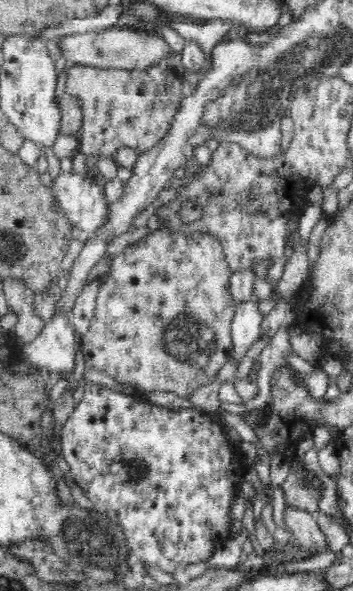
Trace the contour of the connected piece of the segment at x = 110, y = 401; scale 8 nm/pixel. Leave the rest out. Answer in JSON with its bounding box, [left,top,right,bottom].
[61,383,243,574]

